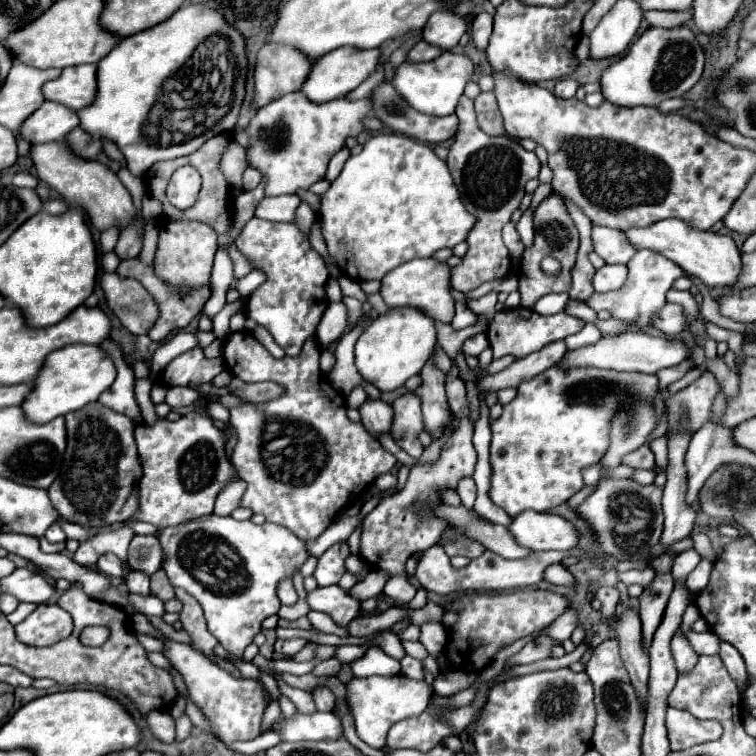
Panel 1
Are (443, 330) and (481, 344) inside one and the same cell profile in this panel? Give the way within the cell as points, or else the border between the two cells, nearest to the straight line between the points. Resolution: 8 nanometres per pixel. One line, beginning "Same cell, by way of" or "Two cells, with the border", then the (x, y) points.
Two cells, with the border (462, 350), (463, 344), (465, 343), (465, 340), (467, 340), (467, 338), (470, 338), (472, 335), (478, 333), (486, 333)

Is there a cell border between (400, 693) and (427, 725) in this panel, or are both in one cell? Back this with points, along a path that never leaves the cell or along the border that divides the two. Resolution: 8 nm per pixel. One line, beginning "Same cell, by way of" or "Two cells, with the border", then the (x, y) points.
Two cells, with the border (385, 750), (386, 737), (389, 730), (397, 722), (401, 722), (401, 720), (408, 720), (409, 718), (419, 716), (429, 705)

